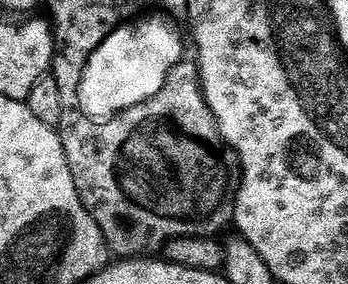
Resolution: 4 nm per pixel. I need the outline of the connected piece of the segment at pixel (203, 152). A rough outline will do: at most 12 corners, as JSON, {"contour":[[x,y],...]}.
{"contour":[[193,62],[56,130],[118,257],[231,226],[238,157]]}

